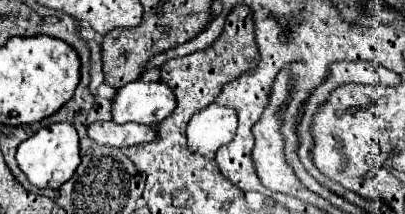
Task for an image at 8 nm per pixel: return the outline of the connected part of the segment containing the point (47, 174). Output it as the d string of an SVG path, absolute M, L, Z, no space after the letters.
M60 122L60 124L52 124L48 128L40 128L28 140L24 140L16 150L16 162L32 186L58 190L76 172L76 168L80 164L78 150L80 150L78 134L74 130L74 126L68 122Z

